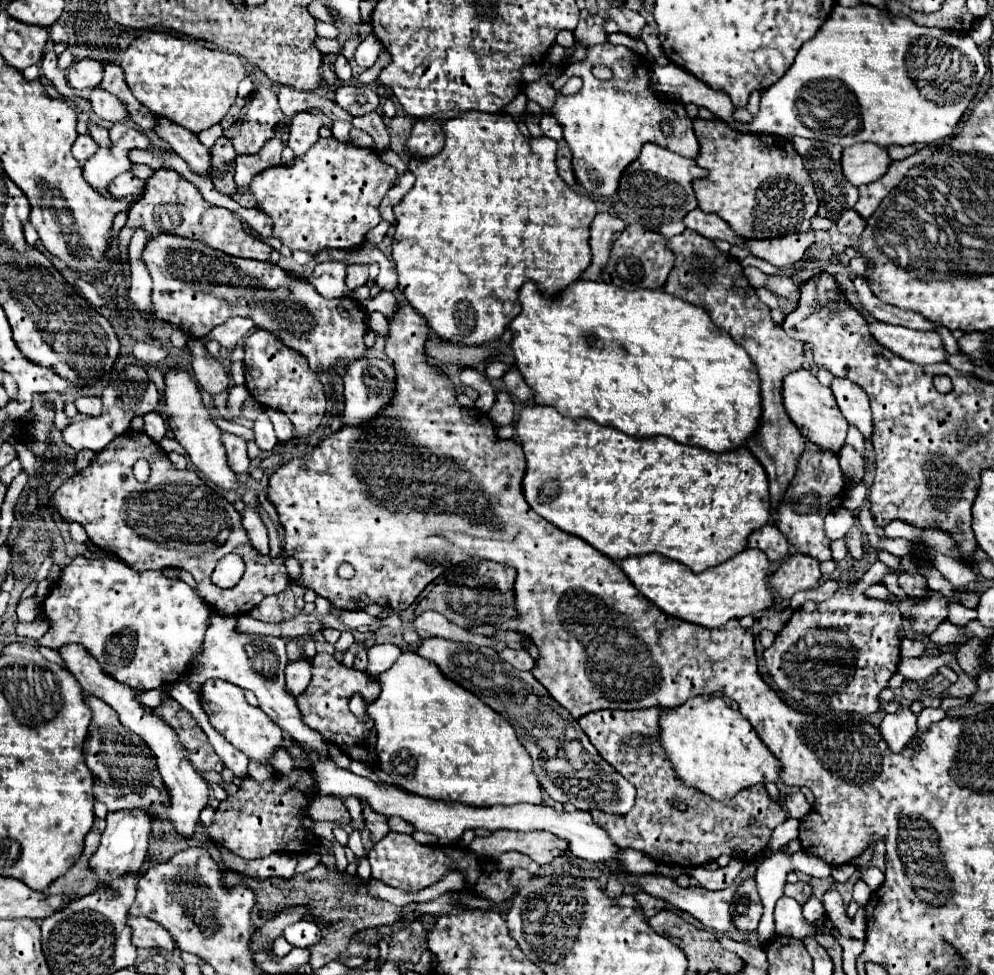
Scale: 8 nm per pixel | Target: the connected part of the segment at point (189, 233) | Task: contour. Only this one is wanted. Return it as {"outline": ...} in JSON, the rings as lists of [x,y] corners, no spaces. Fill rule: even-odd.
{"outline":[[[159,168],[147,180],[143,196],[131,206],[127,224],[121,228],[121,232],[117,236],[119,254],[123,258],[123,272],[125,272],[127,280],[131,280],[127,250],[129,250],[131,236],[135,234],[137,228],[143,228],[147,232],[147,236],[175,234],[175,236],[183,236],[183,238],[189,238],[189,240],[197,240],[197,242],[203,242],[203,244],[207,244],[215,250],[221,250],[221,252],[231,254],[231,256],[241,256],[241,258],[269,260],[269,254],[271,254],[271,246],[253,238],[243,228],[243,222],[237,218],[235,212],[231,212],[227,208],[209,206],[205,202],[205,198],[201,196],[201,192],[197,190],[197,186],[193,182],[185,180],[179,172],[175,172],[171,168]]]}

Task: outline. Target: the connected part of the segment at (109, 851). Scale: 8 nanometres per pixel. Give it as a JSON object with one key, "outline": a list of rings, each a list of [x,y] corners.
{"outline":[[[119,810],[119,812],[109,812],[107,814],[107,828],[101,834],[101,844],[97,848],[97,852],[91,858],[91,866],[97,870],[97,874],[101,876],[101,882],[107,884],[111,878],[117,878],[119,874],[125,872],[137,872],[141,862],[145,860],[147,854],[147,846],[149,846],[149,838],[151,838],[151,828],[155,824],[153,814],[149,814],[147,810]]]}

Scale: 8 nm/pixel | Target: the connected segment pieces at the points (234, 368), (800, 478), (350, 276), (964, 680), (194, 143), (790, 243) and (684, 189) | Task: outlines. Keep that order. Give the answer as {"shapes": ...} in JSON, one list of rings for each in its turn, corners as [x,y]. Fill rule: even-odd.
{"shapes":[[[[234,361],[231,363],[230,374],[236,385],[245,384],[245,370],[243,362]]],[[[805,450],[803,456],[799,458],[797,474],[791,480],[781,506],[773,514],[773,522],[801,554],[809,554],[819,562],[831,560],[831,548],[829,548],[831,540],[825,536],[823,522],[831,510],[843,504],[845,492],[847,492],[847,478],[839,466],[837,454],[829,454],[825,450],[817,452]]],[[[367,264],[347,266],[347,286],[349,286],[349,290],[363,286],[367,280],[369,280],[369,266]]],[[[957,670],[957,674],[959,674],[959,680],[957,680],[955,684],[951,684],[951,686],[941,694],[941,698],[945,698],[945,696],[953,696],[953,698],[967,698],[967,696],[971,696],[971,694],[975,692],[975,688],[977,688],[975,680],[973,680],[973,678],[969,678],[969,676],[965,676],[965,674],[963,674],[963,670]]],[[[167,118],[159,120],[159,128],[155,132],[189,164],[193,172],[201,176],[209,174],[209,150],[199,142],[193,132],[169,122]]],[[[813,232],[807,234],[787,234],[771,240],[745,240],[745,248],[761,260],[773,266],[789,266],[805,258],[805,250],[815,242]]],[[[645,144],[639,158],[625,170],[621,176],[617,196],[629,206],[639,218],[649,222],[667,222],[667,220],[683,220],[683,216],[697,208],[695,194],[691,182],[695,178],[705,178],[707,170],[699,168],[695,160],[673,154],[667,148],[659,148],[657,144]]]]}

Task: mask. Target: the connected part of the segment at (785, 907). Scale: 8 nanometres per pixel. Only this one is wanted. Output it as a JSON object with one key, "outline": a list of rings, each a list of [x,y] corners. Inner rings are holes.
{"outline":[[[781,896],[775,906],[775,926],[777,934],[791,938],[807,938],[811,932],[817,932],[817,924],[809,924],[803,918],[801,904],[789,896]]]}

